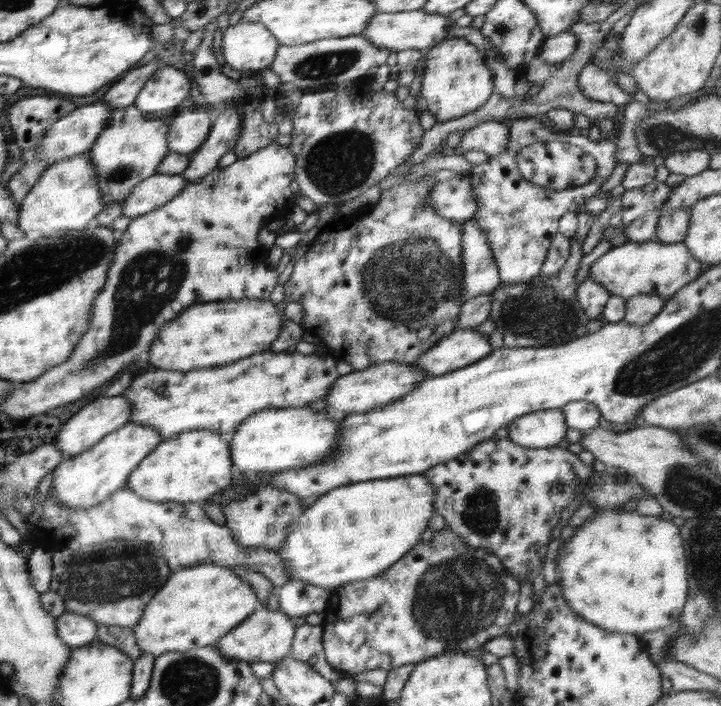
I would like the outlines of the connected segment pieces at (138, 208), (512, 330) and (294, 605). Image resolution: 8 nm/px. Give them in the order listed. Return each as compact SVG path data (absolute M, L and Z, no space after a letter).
M156 173L142 180L122 202L122 215L131 218L164 206L188 185L184 175Z
M572 238L573 249L564 263L564 267L548 277L540 274L530 283L524 282L514 285L501 285L493 292L493 304L490 310L490 319L495 322L495 328L504 334L506 348L536 348L561 346L587 336L590 318L580 307L577 300L576 273L582 258L582 240Z
M290 580L277 588L279 609L296 619L300 616L319 613L328 606L332 592L306 581Z

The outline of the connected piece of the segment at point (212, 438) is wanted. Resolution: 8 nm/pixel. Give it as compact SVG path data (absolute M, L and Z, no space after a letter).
M200 429L181 432L163 440L134 468L125 486L150 501L196 503L226 490L232 476L230 440L233 432Z

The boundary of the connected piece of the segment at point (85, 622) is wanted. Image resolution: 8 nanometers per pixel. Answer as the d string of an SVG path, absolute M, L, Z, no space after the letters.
M66 612L56 617L56 633L58 637L72 648L83 647L97 640L98 624L86 615Z

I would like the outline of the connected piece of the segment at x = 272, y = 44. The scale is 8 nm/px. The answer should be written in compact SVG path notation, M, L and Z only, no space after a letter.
M240 19L235 25L226 27L220 48L221 54L224 56L224 62L232 70L237 70L241 73L242 71L258 73L271 66L270 64L272 64L272 60L276 56L279 45L276 37L270 33L264 24Z

